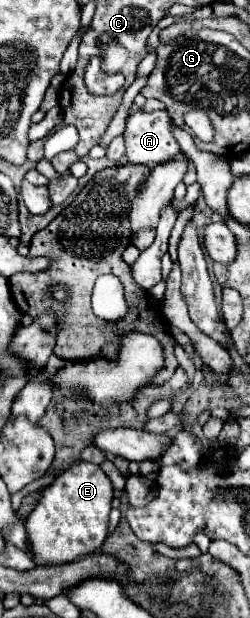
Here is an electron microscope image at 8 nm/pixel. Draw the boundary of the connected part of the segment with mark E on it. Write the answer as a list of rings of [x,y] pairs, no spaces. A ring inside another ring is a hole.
[[[76,461],[42,491],[34,511],[26,519],[30,547],[36,565],[62,565],[80,555],[96,551],[108,537],[108,515],[112,509],[114,487],[100,465]]]

